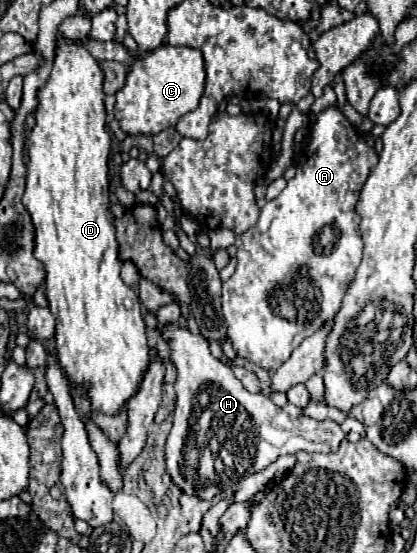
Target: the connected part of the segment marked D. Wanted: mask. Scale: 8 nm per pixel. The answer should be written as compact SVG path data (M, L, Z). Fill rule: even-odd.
M64 37L56 39L56 55L54 55L54 67L52 73L48 77L48 81L44 83L44 87L38 89L36 99L38 99L38 107L34 111L36 117L36 125L30 131L28 137L28 163L26 163L26 193L22 197L22 203L26 205L26 209L32 215L32 223L36 227L36 249L34 255L38 261L44 263L46 267L46 297L48 297L48 309L52 311L52 315L56 317L56 349L58 349L58 361L62 367L62 373L66 375L66 379L70 383L76 385L84 385L90 383L90 389L86 391L86 397L90 399L90 407L92 411L104 413L104 415L118 415L120 409L128 403L128 399L132 395L136 395L142 377L150 365L150 357L148 357L148 341L146 341L146 323L142 319L142 311L140 311L140 301L138 301L138 293L128 287L122 279L120 279L120 265L122 261L116 255L116 237L114 237L114 215L110 213L110 199L108 199L108 153L111 152L112 137L106 127L106 109L104 109L104 91L102 91L102 83L104 83L104 73L100 69L100 63L92 57L92 53L80 43L80 41L70 41Z

